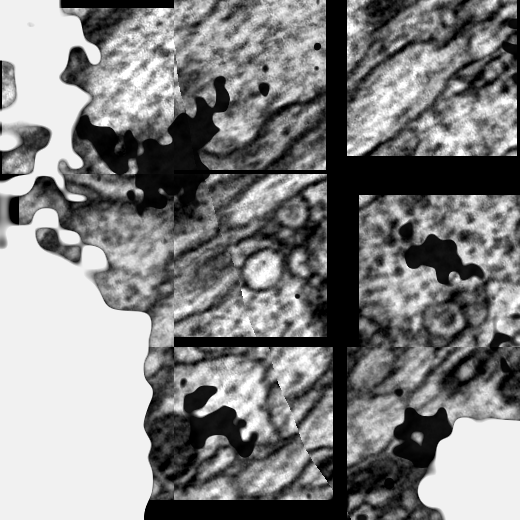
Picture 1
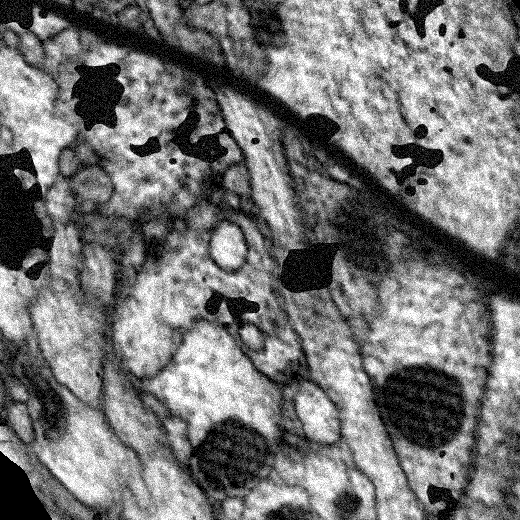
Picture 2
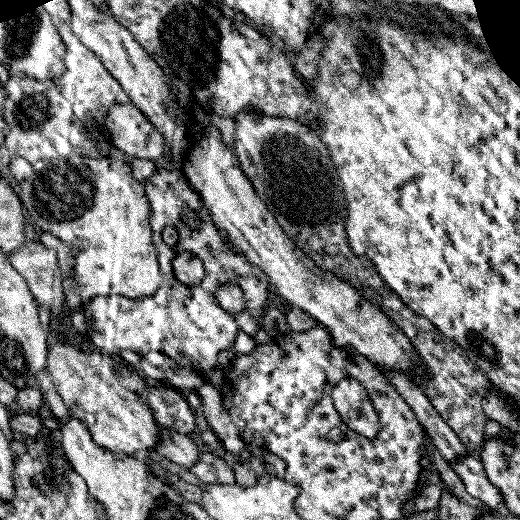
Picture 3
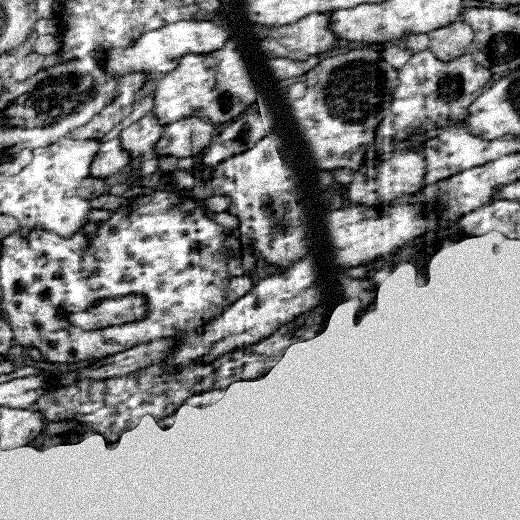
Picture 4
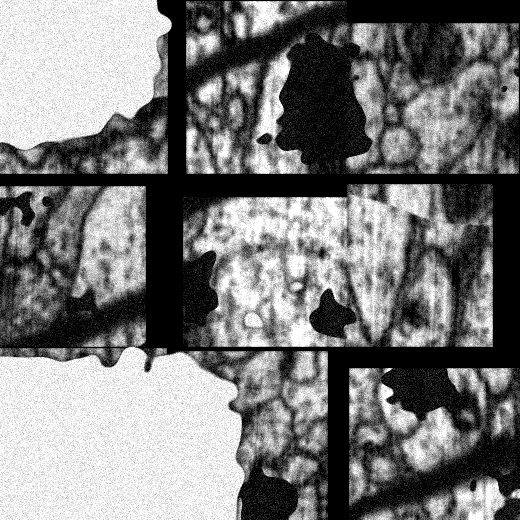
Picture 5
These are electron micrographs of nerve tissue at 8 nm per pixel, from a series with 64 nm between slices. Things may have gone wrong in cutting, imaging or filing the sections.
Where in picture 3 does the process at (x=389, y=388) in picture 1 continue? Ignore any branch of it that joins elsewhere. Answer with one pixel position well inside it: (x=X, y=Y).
(x=179, y=448)

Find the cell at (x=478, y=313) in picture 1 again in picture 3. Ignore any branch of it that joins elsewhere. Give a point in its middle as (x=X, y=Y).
(x=246, y=476)

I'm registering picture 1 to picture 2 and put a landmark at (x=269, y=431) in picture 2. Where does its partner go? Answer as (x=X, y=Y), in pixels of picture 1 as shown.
(x=163, y=406)

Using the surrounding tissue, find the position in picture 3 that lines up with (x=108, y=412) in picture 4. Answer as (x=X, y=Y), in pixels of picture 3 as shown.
(x=456, y=383)

